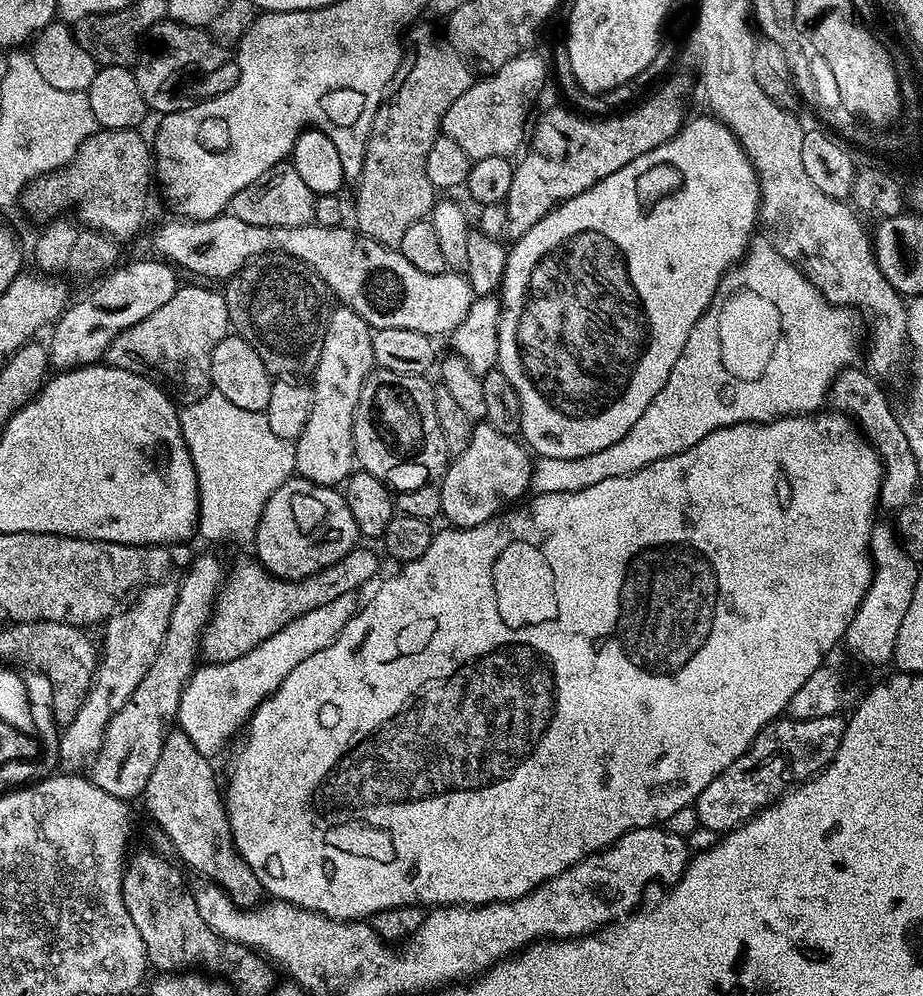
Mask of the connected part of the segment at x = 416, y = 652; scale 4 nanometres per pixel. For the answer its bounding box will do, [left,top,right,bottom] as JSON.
[222,410,884,922]

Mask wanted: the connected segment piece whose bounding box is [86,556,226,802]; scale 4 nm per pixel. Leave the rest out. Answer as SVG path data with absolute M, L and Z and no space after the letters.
M196 556L192 565L184 572L184 577L178 580L176 589L176 601L174 602L174 614L170 614L170 626L166 630L166 638L162 642L162 650L158 650L158 658L146 670L146 678L136 688L136 695L123 704L112 715L110 722L104 731L102 746L87 769L86 775L94 786L106 790L106 794L117 796L119 800L132 802L132 799L143 797L146 782L150 782L150 774L154 774L154 762L158 762L158 754L162 754L166 727L164 728L164 716L175 717L178 704L182 698L182 692L192 673L198 667L198 653L200 652L200 636L204 633L204 627L212 616L212 608L216 605L216 595L220 592L220 585L224 582L226 564L223 564L216 556Z

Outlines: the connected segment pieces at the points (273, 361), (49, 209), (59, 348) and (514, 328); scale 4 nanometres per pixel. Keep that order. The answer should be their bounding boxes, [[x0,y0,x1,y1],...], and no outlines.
[[222,252,330,378],[22,128,154,242],[46,259,178,370],[496,114,760,458]]

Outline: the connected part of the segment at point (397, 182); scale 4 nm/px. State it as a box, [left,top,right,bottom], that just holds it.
[355,22,474,249]

